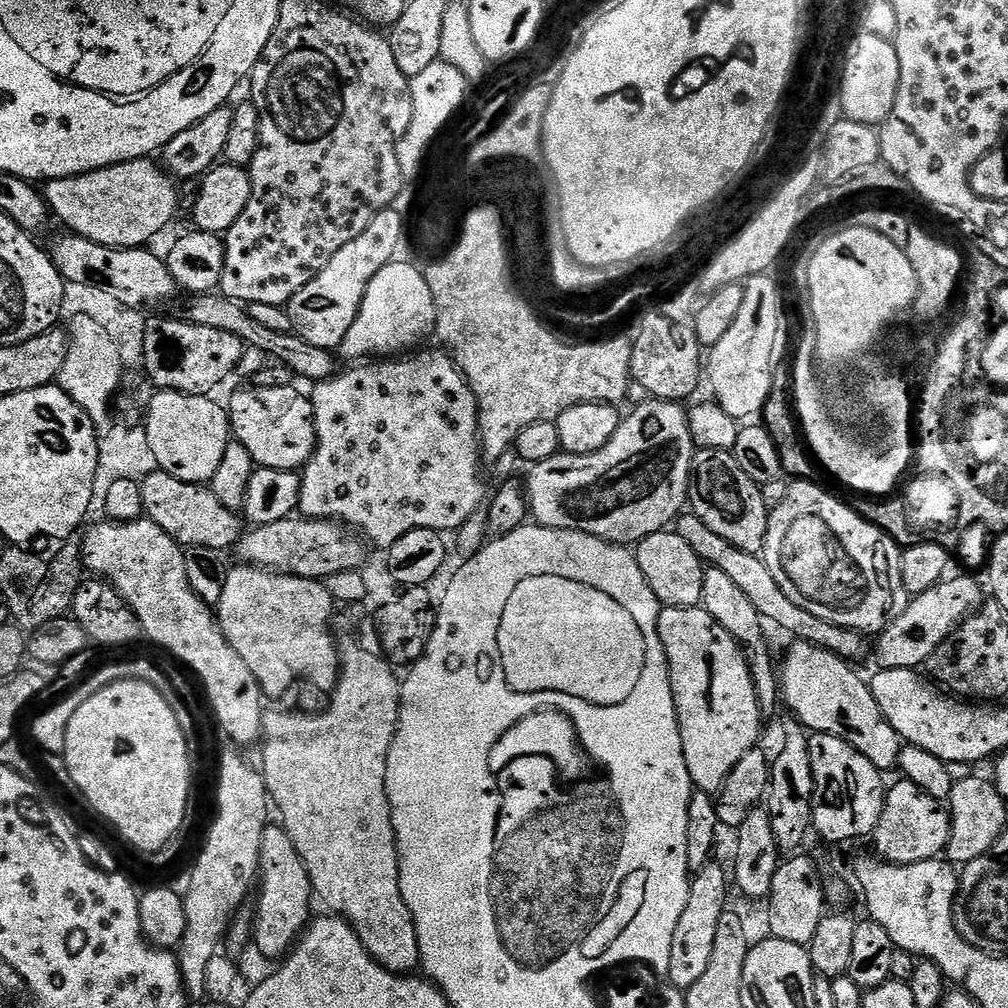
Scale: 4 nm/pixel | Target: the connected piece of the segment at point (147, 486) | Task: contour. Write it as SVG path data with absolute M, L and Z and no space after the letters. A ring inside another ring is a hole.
M157 470L142 481L141 492L144 516L153 520L158 526L162 526L162 530L166 530L166 534L170 534L170 538L174 538L176 543L185 549L206 546L207 548L232 550L235 549L236 543L240 541L240 537L246 531L245 521L237 513L226 510L226 506L222 506L222 502L212 493L211 487L182 482L170 474Z

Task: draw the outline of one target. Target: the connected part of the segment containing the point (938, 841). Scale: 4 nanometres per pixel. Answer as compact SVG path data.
M903 778L884 793L882 814L878 818L871 843L876 843L875 855L889 864L913 864L923 860L935 860L947 849L952 817L941 801L918 790L914 782Z

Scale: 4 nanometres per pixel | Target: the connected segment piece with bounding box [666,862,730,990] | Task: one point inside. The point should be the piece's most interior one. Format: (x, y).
(689, 952)

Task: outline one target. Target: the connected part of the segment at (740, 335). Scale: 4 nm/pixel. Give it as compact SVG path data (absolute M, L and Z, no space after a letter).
M763 273L745 280L742 310L738 310L734 326L726 330L722 342L714 345L706 356L706 380L712 383L715 403L741 422L747 421L747 416L759 417L763 413L778 367L776 359L780 356L780 348L788 344L784 300L770 277L769 273Z

